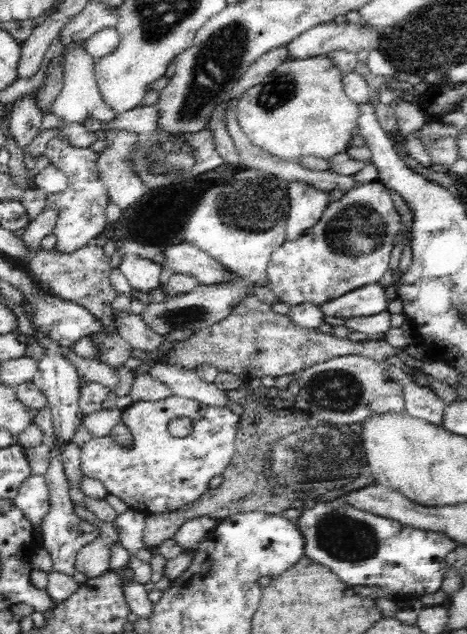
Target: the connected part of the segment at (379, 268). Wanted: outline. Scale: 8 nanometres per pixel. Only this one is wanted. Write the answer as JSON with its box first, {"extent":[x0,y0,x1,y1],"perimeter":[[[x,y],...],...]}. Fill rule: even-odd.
{"extent":[267,180,401,306],"perimeter":[[[380,180],[358,185],[337,201],[324,209],[320,221],[309,228],[304,236],[296,240],[287,240],[273,253],[267,268],[267,287],[278,296],[280,301],[296,306],[304,303],[321,305],[344,296],[357,288],[374,284],[390,268],[390,256],[400,232],[401,217],[390,197],[388,187]]]}

